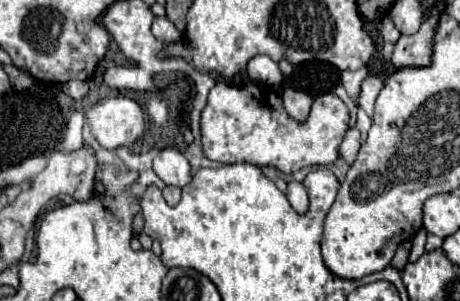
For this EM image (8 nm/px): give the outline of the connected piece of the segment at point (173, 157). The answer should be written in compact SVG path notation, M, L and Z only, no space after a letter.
M173 147L163 149L155 161L153 161L153 171L165 185L175 185L175 187L185 187L191 181L189 173L189 163L187 159Z

